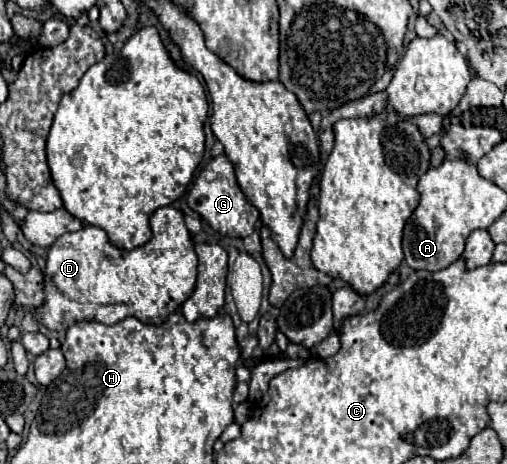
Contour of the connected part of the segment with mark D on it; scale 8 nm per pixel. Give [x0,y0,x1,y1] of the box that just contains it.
[35,206,197,332]

